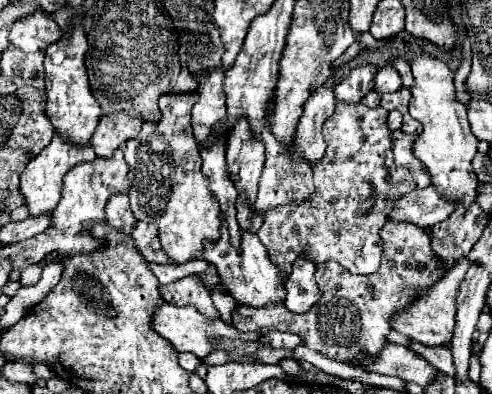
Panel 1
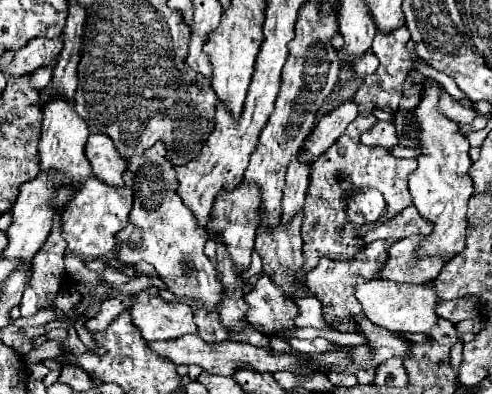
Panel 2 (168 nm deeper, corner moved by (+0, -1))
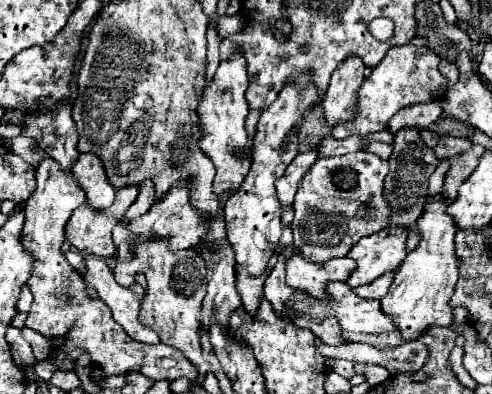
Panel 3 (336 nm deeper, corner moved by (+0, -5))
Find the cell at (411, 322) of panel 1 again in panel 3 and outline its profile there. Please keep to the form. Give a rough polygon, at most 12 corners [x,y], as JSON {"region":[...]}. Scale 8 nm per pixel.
{"region":[[333,281],[331,299],[297,299],[293,309],[311,319],[333,315],[345,331],[389,333],[393,323],[379,301],[357,297]]}

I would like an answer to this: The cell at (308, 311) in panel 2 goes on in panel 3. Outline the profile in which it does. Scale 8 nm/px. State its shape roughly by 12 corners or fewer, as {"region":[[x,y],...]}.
{"region":[[421,341],[377,349],[365,343],[329,347],[325,357],[381,365],[391,375],[415,373],[429,361]]}

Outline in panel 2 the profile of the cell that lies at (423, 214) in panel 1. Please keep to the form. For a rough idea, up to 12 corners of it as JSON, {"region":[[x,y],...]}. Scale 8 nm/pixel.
{"region":[[415,205],[405,207],[377,229],[367,231],[365,243],[401,241],[409,235],[429,235]]}

